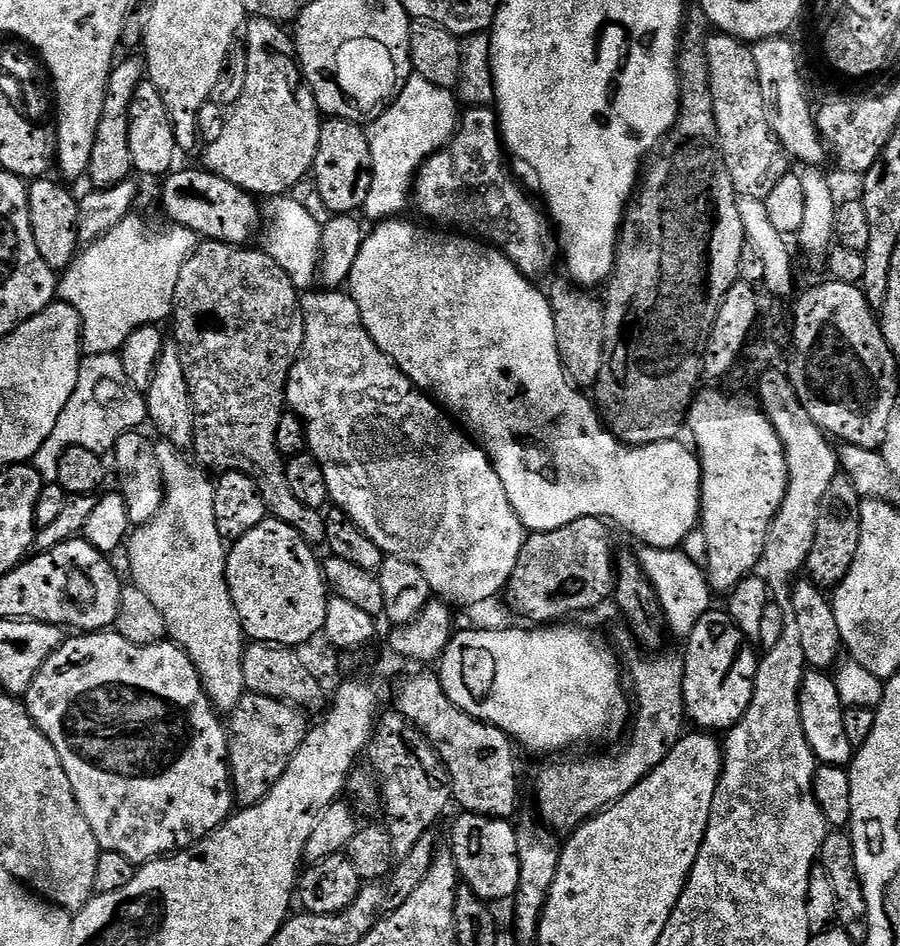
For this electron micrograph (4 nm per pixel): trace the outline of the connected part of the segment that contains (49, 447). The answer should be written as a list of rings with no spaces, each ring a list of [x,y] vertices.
[[[110,354],[85,355],[80,362],[78,382],[66,410],[58,414],[58,426],[42,442],[38,454],[34,457],[34,467],[45,482],[55,482],[58,478],[58,462],[68,448],[85,448],[101,454],[111,453],[112,447],[122,438],[122,434],[135,432],[140,423],[148,420],[148,401],[145,393],[139,392],[126,378],[119,355]]]

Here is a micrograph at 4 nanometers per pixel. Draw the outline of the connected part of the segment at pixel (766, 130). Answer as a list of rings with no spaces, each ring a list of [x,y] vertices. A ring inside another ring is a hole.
[[[712,34],[708,37],[708,61],[714,94],[714,118],[718,122],[722,154],[726,158],[737,197],[749,196],[765,201],[770,190],[774,190],[774,186],[789,175],[790,157],[768,117],[768,103],[764,101],[754,54],[743,40]]]

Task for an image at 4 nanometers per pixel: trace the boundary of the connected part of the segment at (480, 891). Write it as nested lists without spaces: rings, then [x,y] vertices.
[[[461,811],[452,824],[452,845],[450,851],[460,879],[472,889],[474,895],[485,902],[492,900],[511,901],[518,890],[518,838],[516,824],[511,819],[499,820]]]

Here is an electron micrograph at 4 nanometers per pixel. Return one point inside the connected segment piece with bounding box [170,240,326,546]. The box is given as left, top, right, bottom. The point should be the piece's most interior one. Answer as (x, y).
(239, 326)

